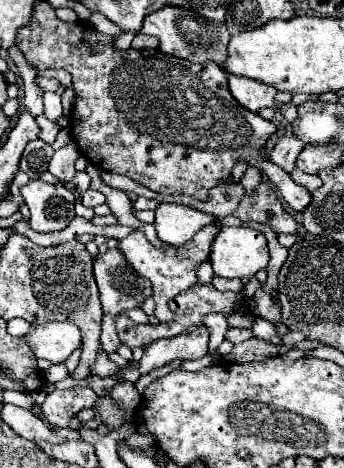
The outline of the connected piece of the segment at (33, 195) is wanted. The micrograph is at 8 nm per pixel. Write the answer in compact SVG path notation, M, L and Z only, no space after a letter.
M30 179L20 187L20 193L32 213L30 227L38 233L60 231L74 219L74 195L64 185Z

